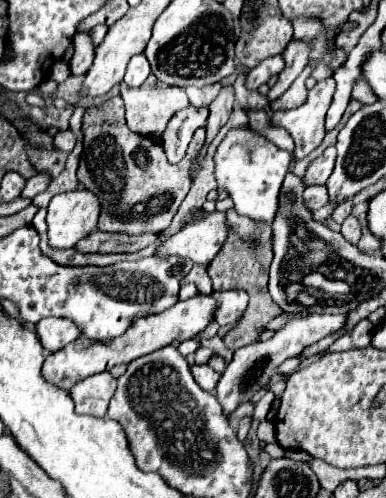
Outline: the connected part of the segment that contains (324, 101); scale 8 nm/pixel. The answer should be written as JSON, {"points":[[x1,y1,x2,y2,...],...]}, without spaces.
{"points":[[330,76,320,80,308,94,308,100,292,110,276,110,272,112,272,124,286,128,296,144,296,160,308,156,326,136,324,118,332,104,332,96,336,92,336,80]]}

